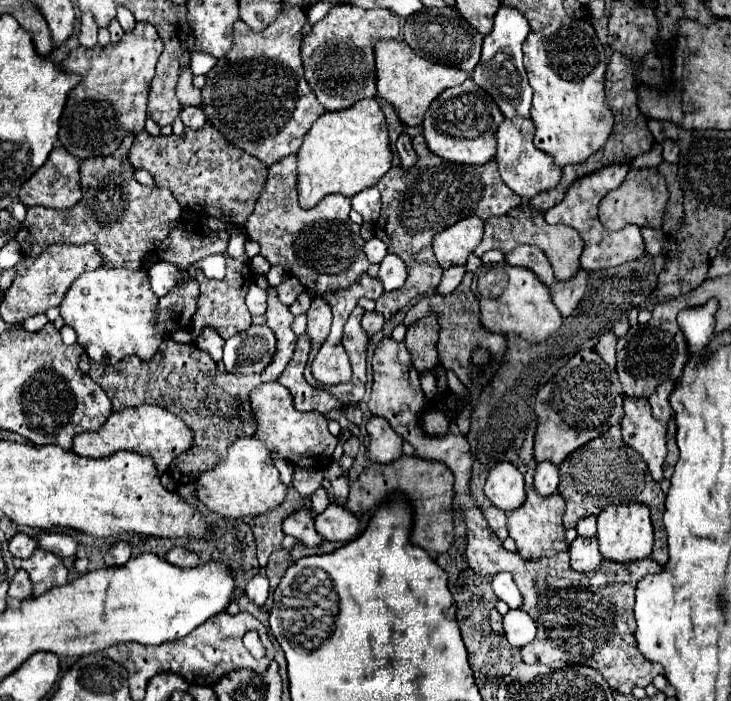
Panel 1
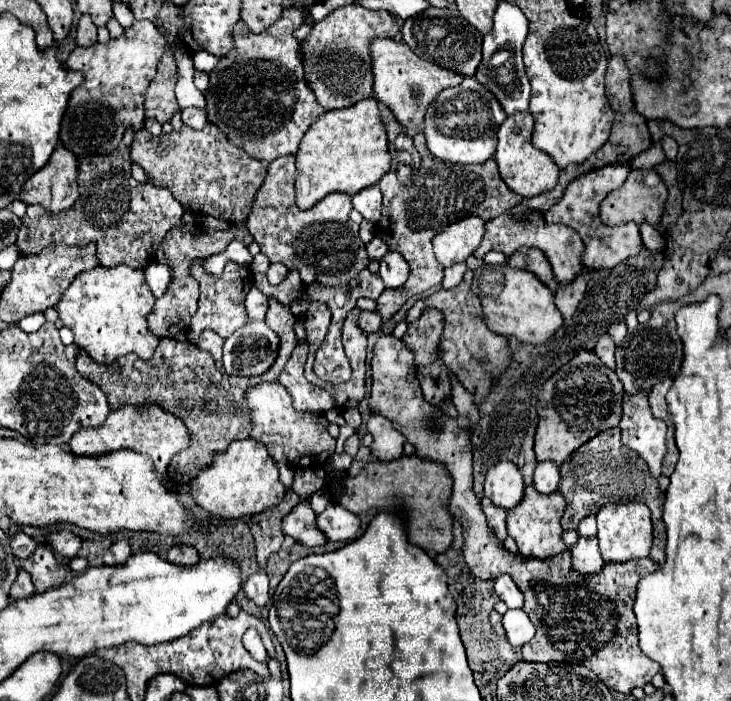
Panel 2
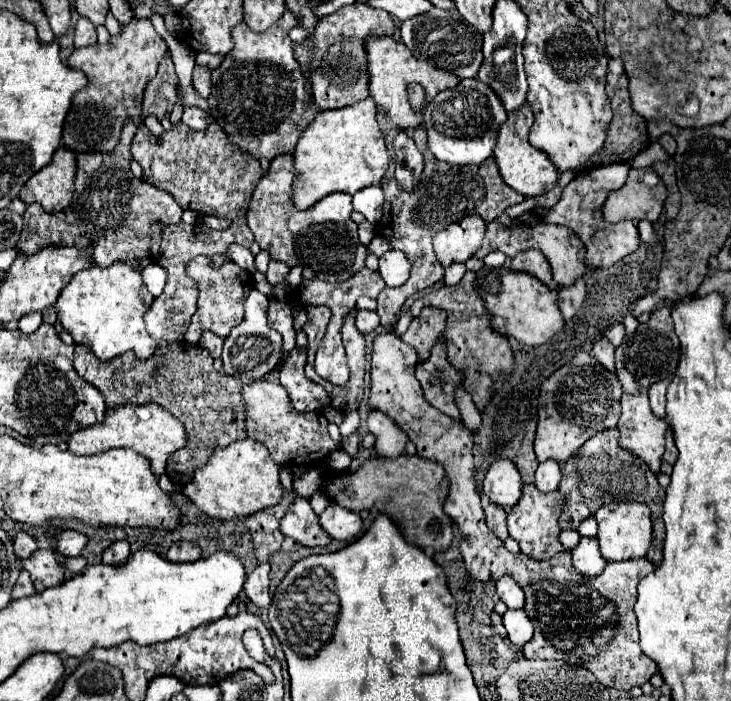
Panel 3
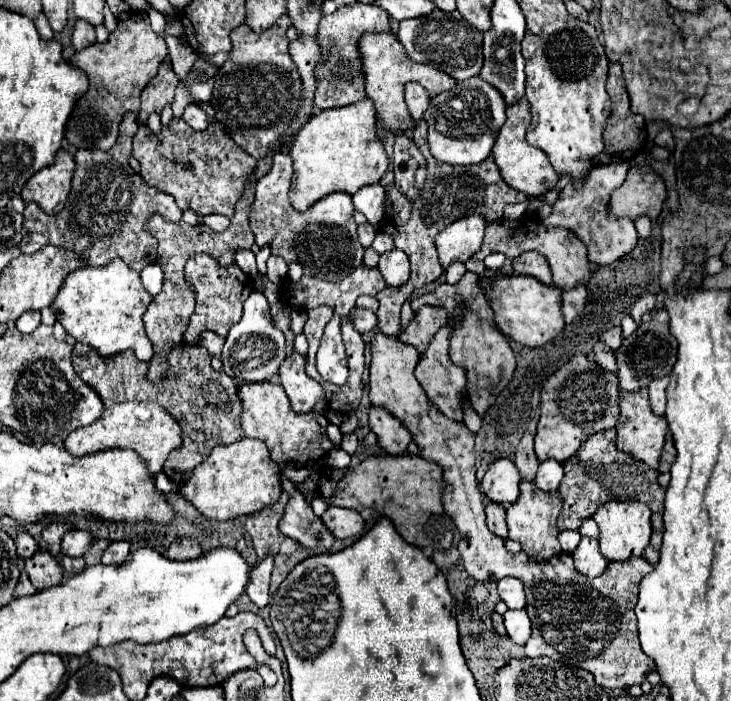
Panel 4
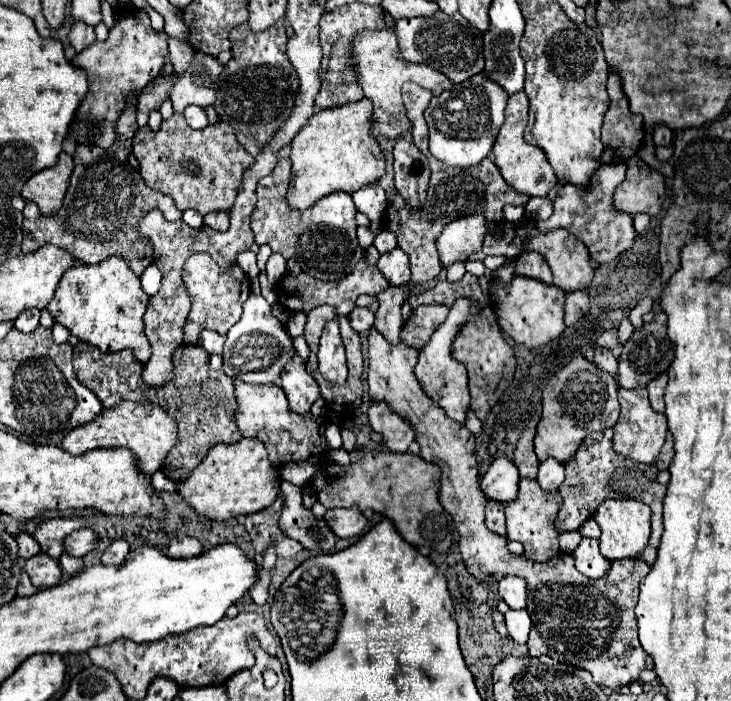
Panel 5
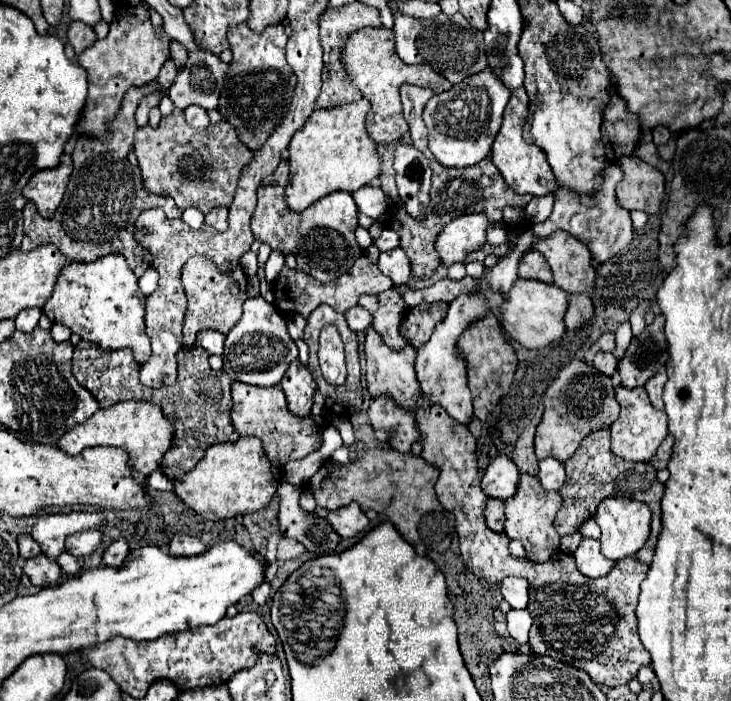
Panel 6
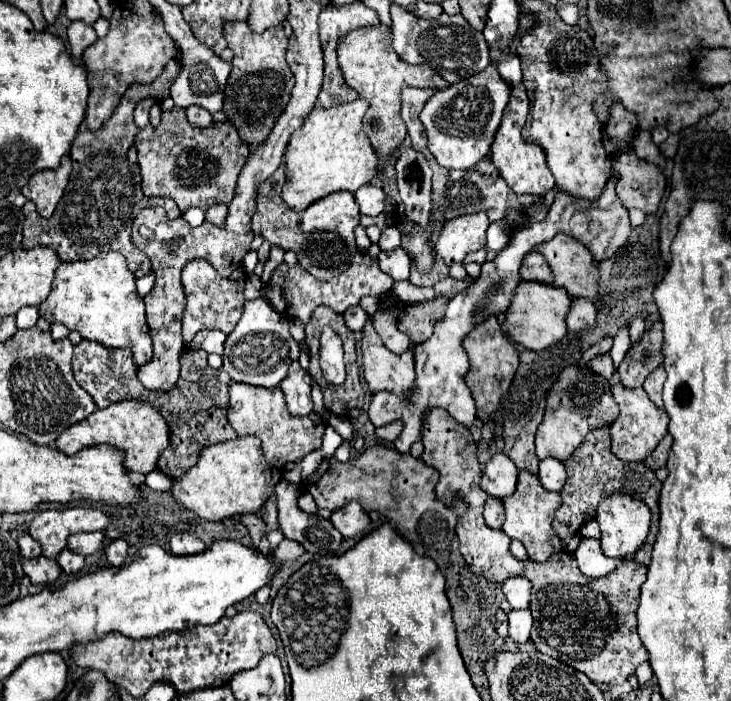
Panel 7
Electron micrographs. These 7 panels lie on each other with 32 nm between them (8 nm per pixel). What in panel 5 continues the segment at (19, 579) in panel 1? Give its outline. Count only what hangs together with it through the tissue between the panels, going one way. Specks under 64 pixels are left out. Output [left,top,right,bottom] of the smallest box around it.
[16,572,38,596]

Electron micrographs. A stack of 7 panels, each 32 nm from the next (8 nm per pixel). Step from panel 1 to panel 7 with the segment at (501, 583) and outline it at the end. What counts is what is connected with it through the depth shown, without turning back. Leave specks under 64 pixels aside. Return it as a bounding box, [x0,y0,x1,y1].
[502,578,532,610]

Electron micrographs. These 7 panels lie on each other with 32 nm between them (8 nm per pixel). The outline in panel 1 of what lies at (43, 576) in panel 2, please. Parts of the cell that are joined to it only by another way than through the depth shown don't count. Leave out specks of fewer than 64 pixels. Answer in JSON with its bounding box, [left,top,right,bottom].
[20,548,68,596]

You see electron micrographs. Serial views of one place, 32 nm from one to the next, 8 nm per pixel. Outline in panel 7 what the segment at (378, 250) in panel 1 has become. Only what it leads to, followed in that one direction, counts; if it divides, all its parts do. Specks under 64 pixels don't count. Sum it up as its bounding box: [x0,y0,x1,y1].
[378,226,400,250]

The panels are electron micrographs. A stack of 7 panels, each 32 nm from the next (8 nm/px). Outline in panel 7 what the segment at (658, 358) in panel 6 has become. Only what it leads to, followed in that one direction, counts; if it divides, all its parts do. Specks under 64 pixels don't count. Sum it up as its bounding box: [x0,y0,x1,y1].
[618,320,664,388]

